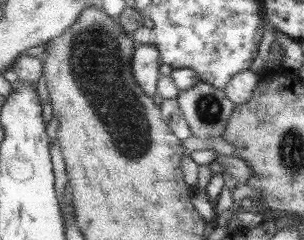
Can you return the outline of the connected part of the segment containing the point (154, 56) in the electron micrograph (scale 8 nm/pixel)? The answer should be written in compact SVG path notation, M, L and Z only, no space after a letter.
M138 44L133 56L133 75L147 96L157 96L157 80L161 75L161 53L154 44Z

